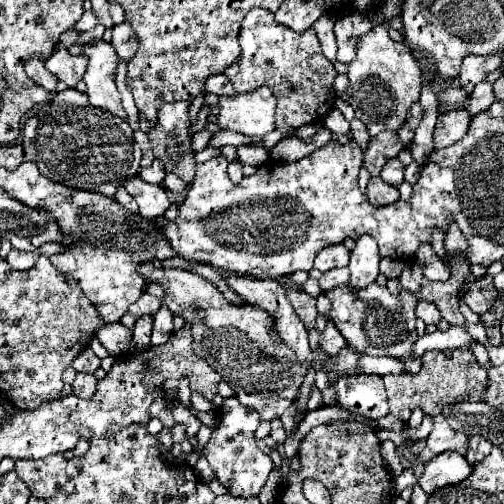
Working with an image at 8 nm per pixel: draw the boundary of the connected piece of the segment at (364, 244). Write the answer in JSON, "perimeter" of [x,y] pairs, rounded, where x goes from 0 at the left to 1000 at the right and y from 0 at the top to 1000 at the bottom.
{"perimeter":[[[716,468],[696,500],[696,571],[728,571],[752,548],[752,492],[736,468]]]}

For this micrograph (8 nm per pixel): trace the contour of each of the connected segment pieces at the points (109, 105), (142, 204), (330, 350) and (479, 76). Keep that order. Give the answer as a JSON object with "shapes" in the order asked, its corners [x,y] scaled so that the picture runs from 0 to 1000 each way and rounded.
{"shapes":[[[[192,79],[165,91],[165,107],[177,115],[173,143],[165,151],[173,167],[173,190],[185,210],[200,210],[236,234],[252,234],[240,210],[240,190],[228,171],[232,147],[232,103],[220,83]]],[[[276,349],[256,353],[256,361],[248,361],[248,377],[272,397],[276,405],[276,425],[284,433],[315,433],[327,425],[327,417],[339,409],[335,389],[327,381],[323,369],[308,369],[308,365],[292,365],[288,357],[280,357]]],[[[649,635],[649,647],[637,659],[637,679],[633,683],[637,683],[637,690],[645,694],[649,706],[665,706],[669,698],[677,698],[677,690],[688,687],[685,671],[677,667],[677,659],[669,655],[669,647],[657,635]]],[[[974,107],[974,111],[927,111],[915,127],[915,147],[911,147],[911,167],[923,175],[927,190],[935,190],[942,167],[958,163],[966,147],[986,139],[994,131],[998,107]]]]}

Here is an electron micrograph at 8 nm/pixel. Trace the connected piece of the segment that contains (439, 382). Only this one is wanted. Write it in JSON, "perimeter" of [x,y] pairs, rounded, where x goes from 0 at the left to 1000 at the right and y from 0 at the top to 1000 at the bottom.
{"perimeter":[[[931,690],[903,694],[851,694],[839,702],[839,730],[831,742],[774,742],[760,746],[768,780],[772,817],[808,837],[823,810],[835,810],[843,821],[867,825],[887,802],[903,798],[954,798],[954,782],[966,766],[966,734],[946,722]]]}

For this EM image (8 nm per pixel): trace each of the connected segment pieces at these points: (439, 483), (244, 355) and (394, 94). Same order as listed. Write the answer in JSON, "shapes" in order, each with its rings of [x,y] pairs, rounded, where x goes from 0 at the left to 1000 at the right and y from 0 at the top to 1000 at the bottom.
{"shapes":[[[[883,897],[843,921],[843,937],[831,948],[831,960],[847,980],[859,980],[871,968],[919,956],[935,944],[935,937],[938,925],[923,913],[923,905],[911,897]]],[[[280,524],[280,548],[288,548],[288,567],[315,563],[323,571],[323,603],[345,625],[367,629],[377,627],[373,623],[379,619],[407,619],[407,647],[383,645],[379,651],[385,698],[407,710],[438,746],[446,746],[446,758],[470,774],[470,794],[494,810],[506,810],[518,825],[518,837],[558,829],[558,821],[581,802],[613,722],[593,722],[585,698],[573,687],[554,687],[542,675],[542,631],[530,619],[490,603],[454,603],[423,563],[411,563],[411,556],[375,536]]],[[[740,52],[736,63],[712,75],[708,115],[692,123],[692,206],[704,230],[728,246],[736,270],[760,258],[792,258],[808,238],[812,214],[835,190],[835,135],[831,123],[812,107],[800,83],[780,83],[768,67],[768,52]]]]}

